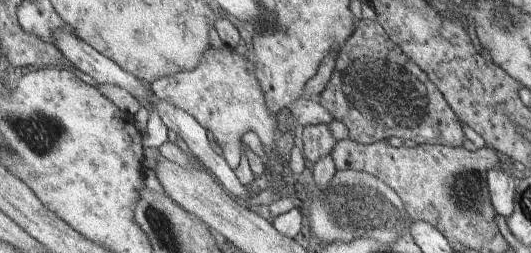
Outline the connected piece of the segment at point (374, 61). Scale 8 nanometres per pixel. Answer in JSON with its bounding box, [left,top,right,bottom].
[318,18,466,148]

